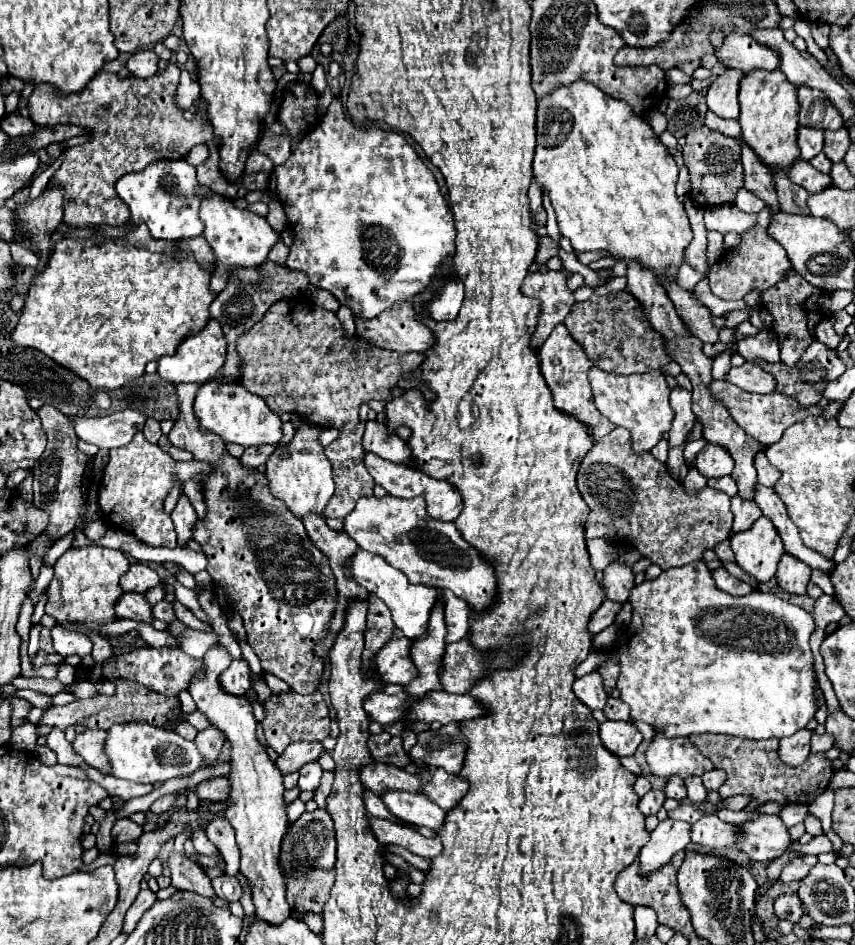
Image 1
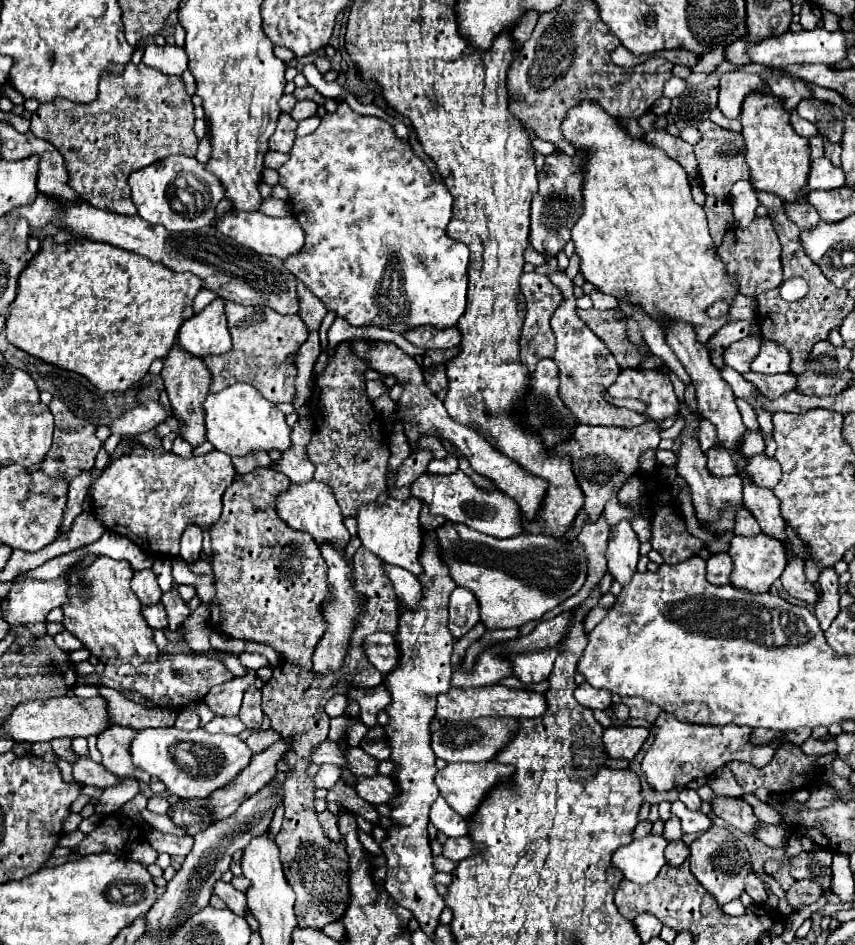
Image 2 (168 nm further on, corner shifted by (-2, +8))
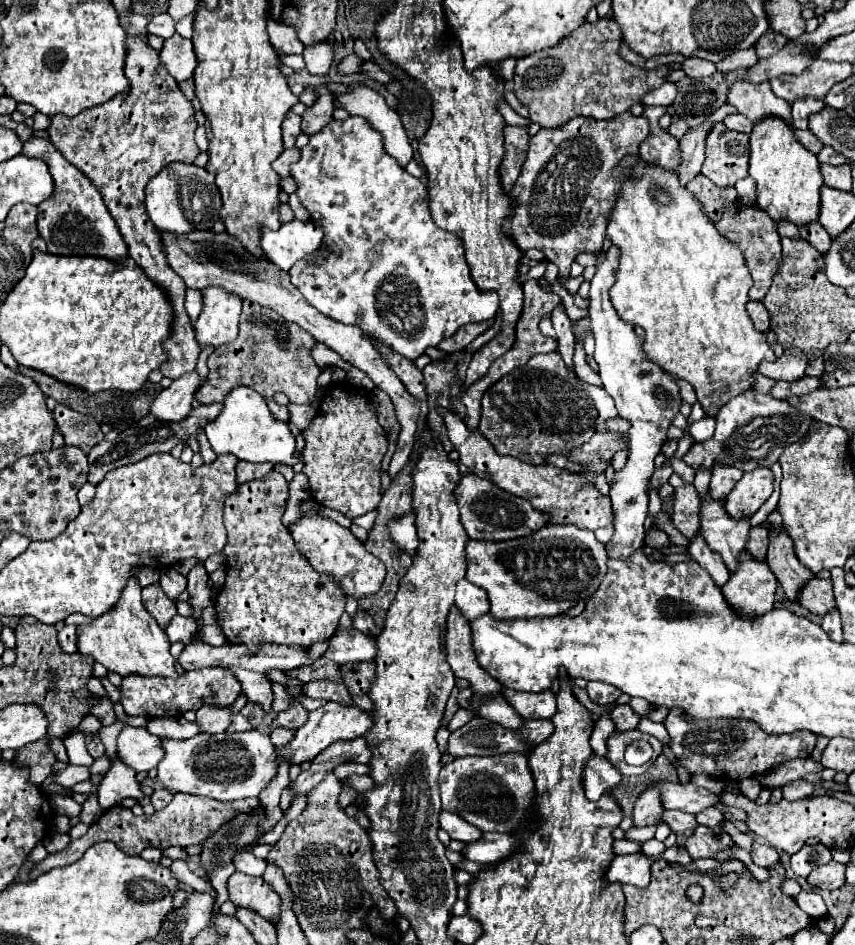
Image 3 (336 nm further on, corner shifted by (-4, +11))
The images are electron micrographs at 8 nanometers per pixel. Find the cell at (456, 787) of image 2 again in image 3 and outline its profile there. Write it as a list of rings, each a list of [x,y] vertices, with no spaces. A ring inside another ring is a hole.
[[[505,753],[501,757],[455,757],[439,773],[443,809],[457,813],[479,831],[511,833],[529,819],[533,799],[533,777],[523,753]]]

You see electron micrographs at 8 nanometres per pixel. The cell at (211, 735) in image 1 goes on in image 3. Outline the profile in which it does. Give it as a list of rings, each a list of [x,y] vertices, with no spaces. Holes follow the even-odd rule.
[[[237,713],[233,719],[231,719],[231,725],[227,727],[227,733],[235,733],[235,731],[249,731],[251,729],[251,723],[241,715]]]

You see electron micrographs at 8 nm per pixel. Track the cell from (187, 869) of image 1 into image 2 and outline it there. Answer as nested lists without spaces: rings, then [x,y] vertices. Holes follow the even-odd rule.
[[[217,882],[213,894],[217,894],[217,896],[227,904],[227,908],[229,908],[233,914],[237,914],[237,916],[241,916],[241,918],[247,916],[247,910],[249,910],[249,908],[247,908],[247,896],[245,896],[243,892],[237,892],[231,884]]]

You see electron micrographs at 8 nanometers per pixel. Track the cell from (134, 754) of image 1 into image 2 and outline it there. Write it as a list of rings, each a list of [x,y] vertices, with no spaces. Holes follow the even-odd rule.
[[[147,728],[147,730],[139,730],[137,736],[133,738],[131,756],[133,756],[133,762],[141,770],[159,778],[167,786],[169,794],[189,800],[189,798],[209,798],[215,790],[221,790],[227,784],[231,784],[237,778],[237,774],[247,768],[247,764],[253,758],[253,752],[249,750],[249,746],[239,736],[209,734],[201,728],[191,730],[191,732],[185,732],[179,728]]]

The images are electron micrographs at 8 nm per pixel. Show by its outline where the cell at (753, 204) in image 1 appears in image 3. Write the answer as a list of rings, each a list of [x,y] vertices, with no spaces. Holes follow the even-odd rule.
[[[751,177],[739,179],[739,181],[735,183],[735,189],[737,189],[739,201],[743,201],[745,205],[753,205],[753,203],[755,203],[755,181],[753,181]]]

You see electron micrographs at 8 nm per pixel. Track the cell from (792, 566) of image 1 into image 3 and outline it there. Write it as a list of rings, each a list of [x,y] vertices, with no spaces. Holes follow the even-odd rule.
[[[817,577],[805,583],[797,595],[799,595],[799,603],[817,615],[825,615],[835,605],[831,581],[823,581]]]

